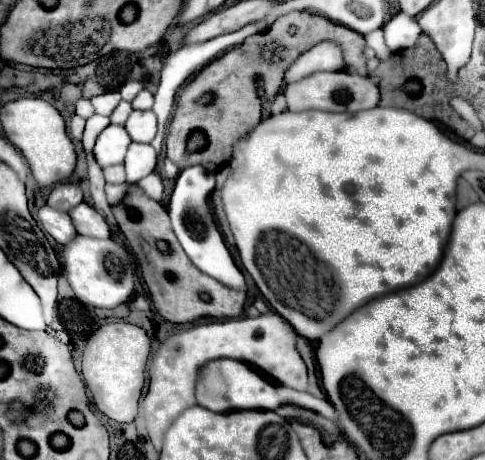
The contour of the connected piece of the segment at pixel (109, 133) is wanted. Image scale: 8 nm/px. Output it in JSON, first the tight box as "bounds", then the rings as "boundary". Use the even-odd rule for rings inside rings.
{"bounds":[93,125,131,169],"boundary":[[[109,125],[105,131],[101,131],[101,135],[97,137],[97,143],[93,147],[97,165],[101,169],[105,169],[105,167],[123,163],[129,143],[131,143],[131,139],[129,139],[129,133],[125,131],[125,127]]]}

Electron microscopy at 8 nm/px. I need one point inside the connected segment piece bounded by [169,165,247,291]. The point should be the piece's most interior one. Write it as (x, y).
(193, 224)

